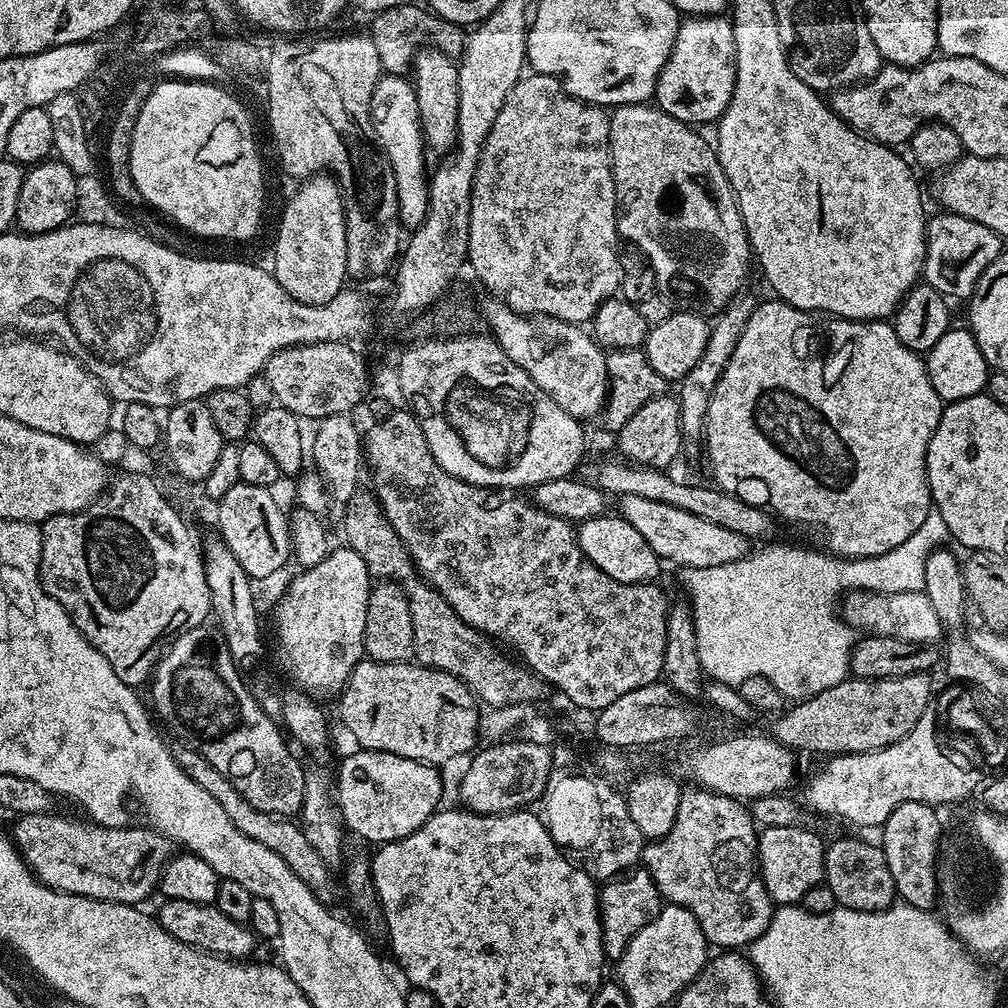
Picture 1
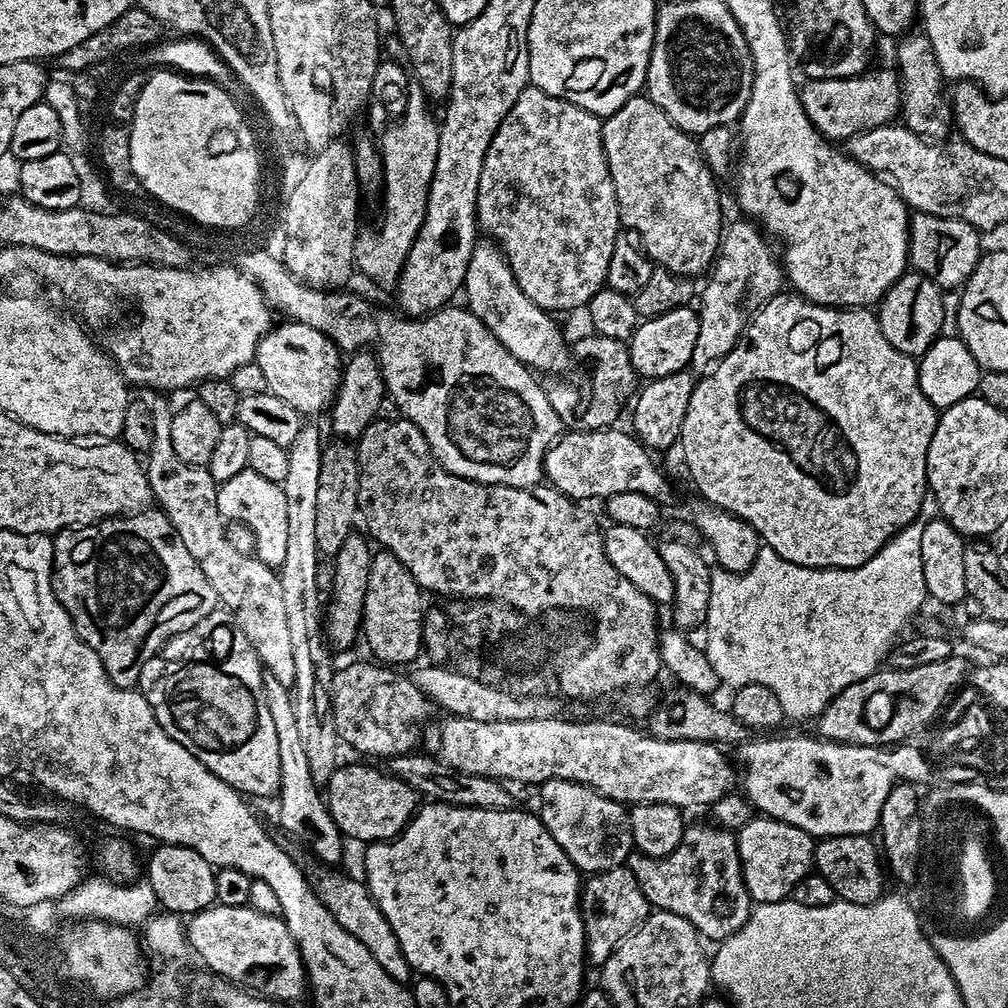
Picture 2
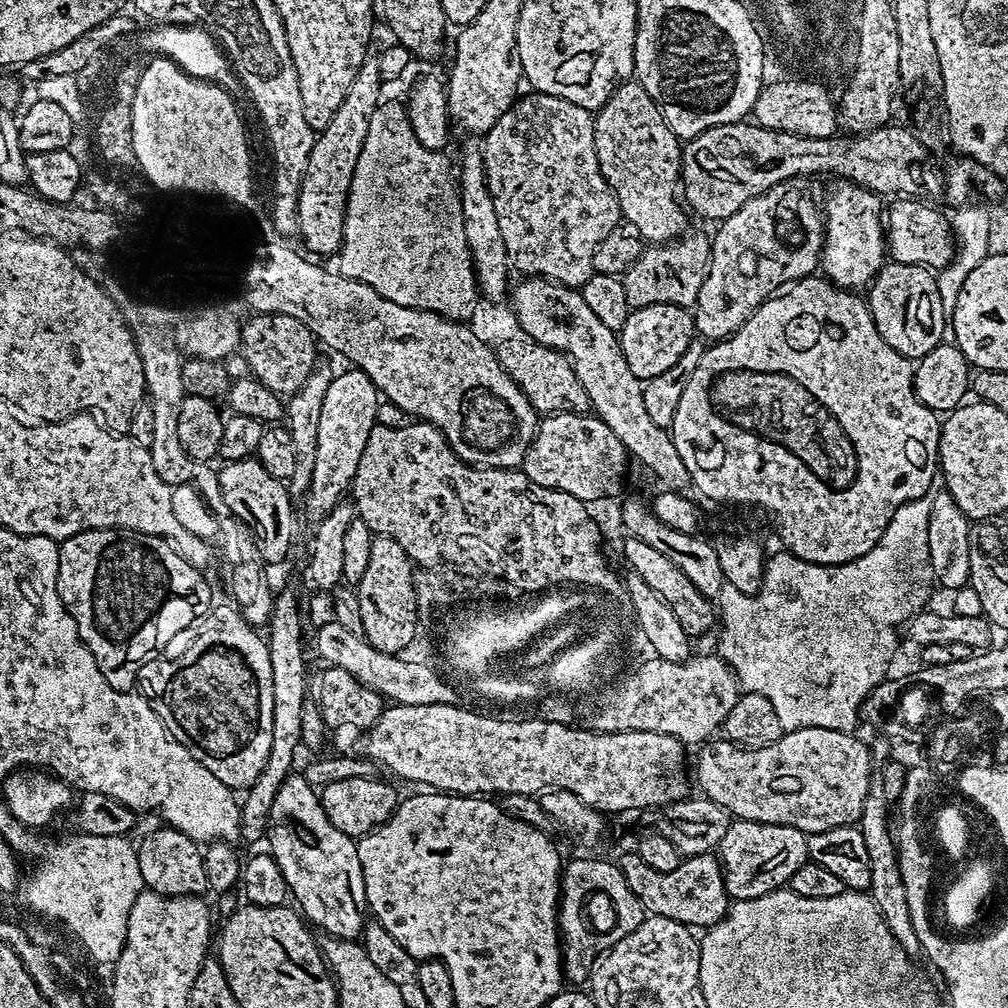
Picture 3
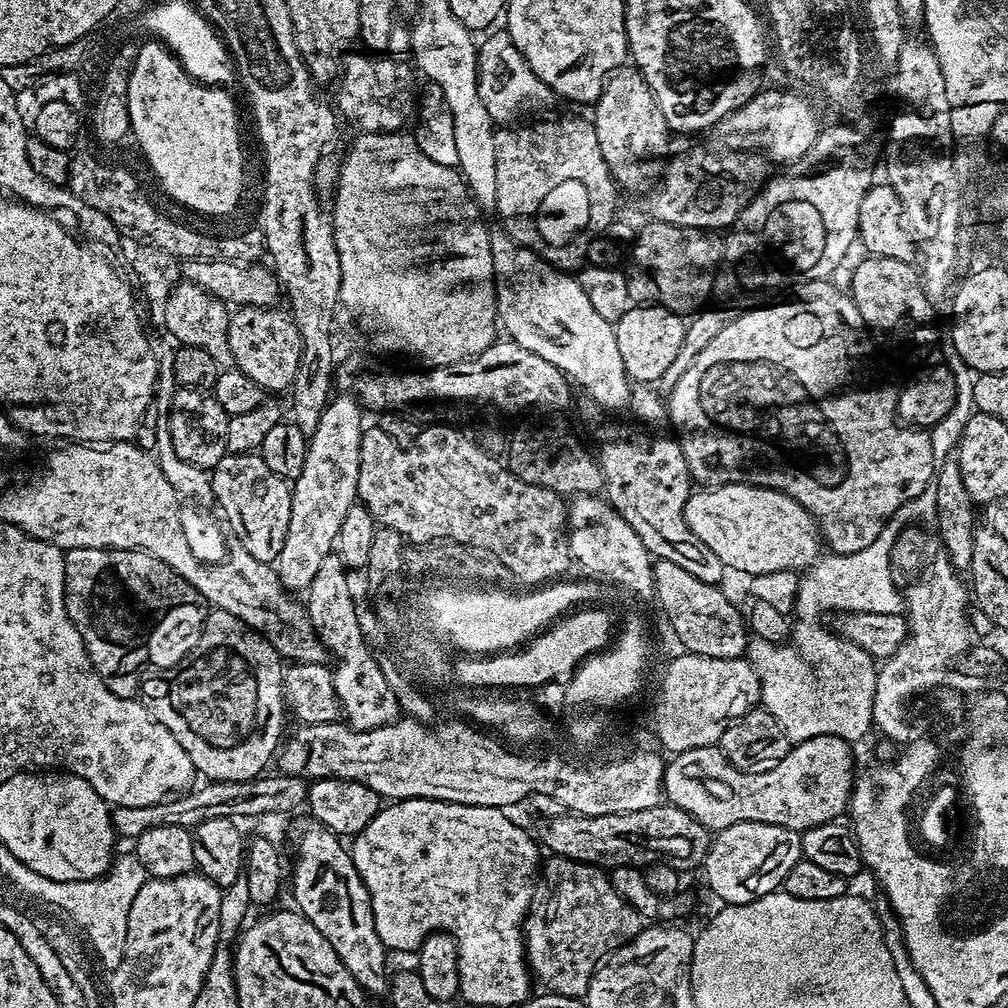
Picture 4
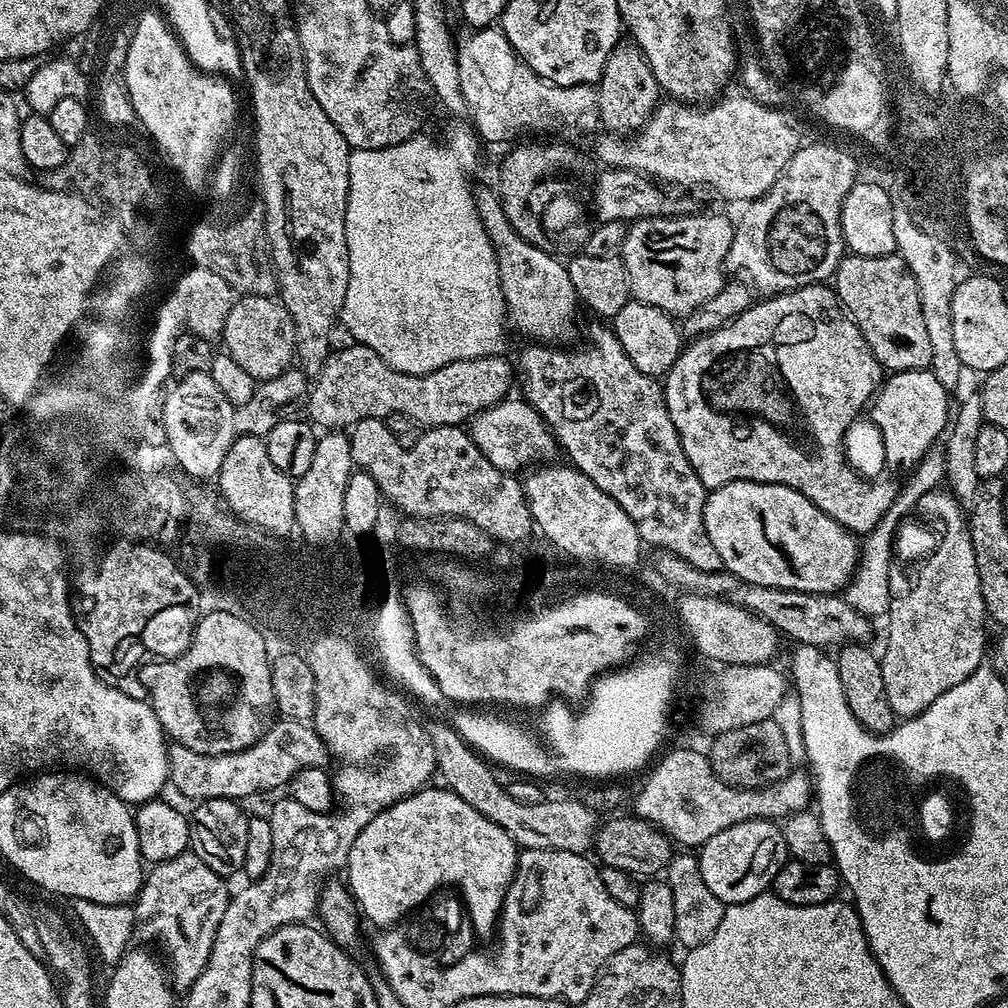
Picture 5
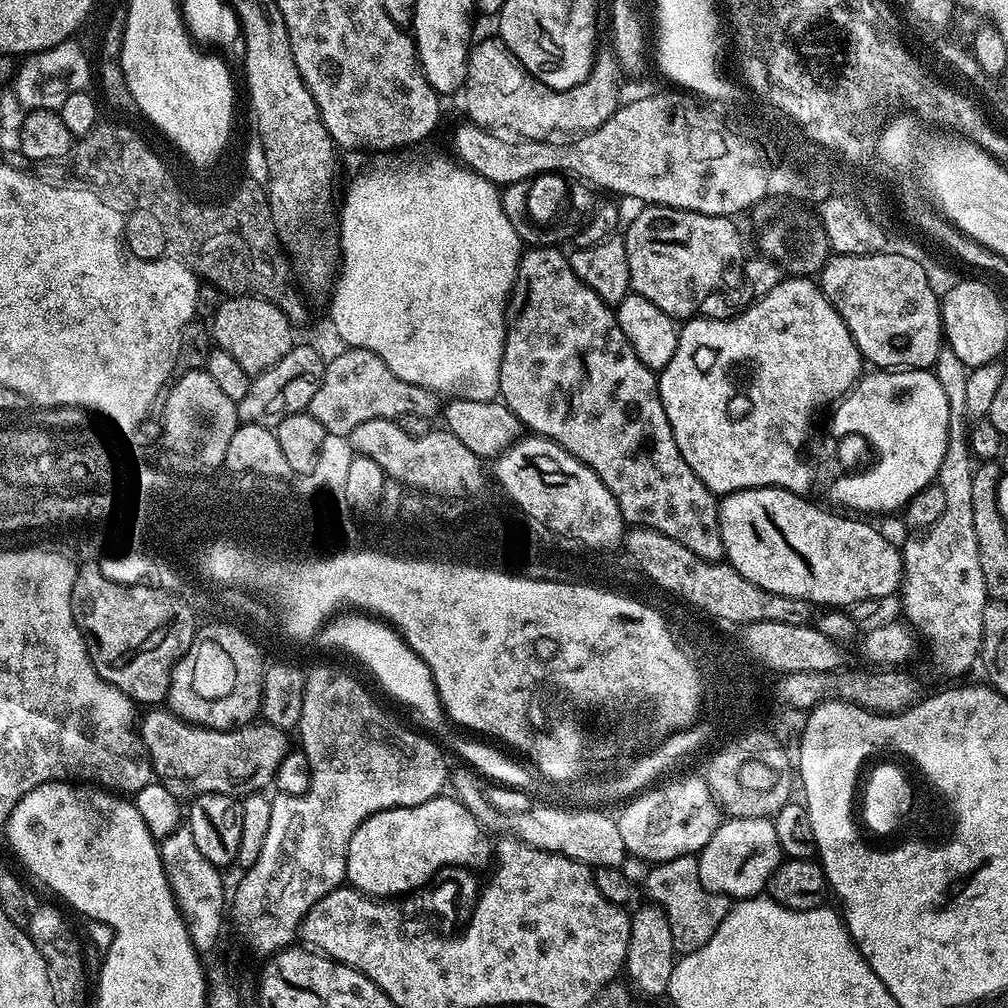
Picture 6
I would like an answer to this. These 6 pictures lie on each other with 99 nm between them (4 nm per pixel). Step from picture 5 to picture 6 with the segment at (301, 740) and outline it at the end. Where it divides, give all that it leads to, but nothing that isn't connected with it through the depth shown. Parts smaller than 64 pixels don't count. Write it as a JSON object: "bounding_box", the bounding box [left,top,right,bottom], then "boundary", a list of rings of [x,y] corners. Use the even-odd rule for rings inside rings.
{"bounding_box":[138,710,290,798],"boundary":[[[148,710],[138,724],[138,736],[142,741],[148,758],[152,762],[155,779],[170,794],[177,798],[195,798],[202,794],[227,794],[243,798],[249,794],[260,794],[264,787],[271,785],[276,779],[278,766],[290,751],[288,744],[289,733],[283,728],[276,728],[273,724],[253,722],[243,728],[233,728],[231,732],[219,732],[217,728],[199,728],[187,720],[180,719],[171,710]]]}

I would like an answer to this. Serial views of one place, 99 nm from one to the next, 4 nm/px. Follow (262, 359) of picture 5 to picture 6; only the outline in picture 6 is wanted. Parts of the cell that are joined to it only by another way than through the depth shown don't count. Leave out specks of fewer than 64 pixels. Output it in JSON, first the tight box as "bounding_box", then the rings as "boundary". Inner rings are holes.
{"bounding_box":[210,295,294,378],"boundary":[[[229,295],[216,308],[216,317],[210,320],[210,331],[215,347],[226,350],[255,378],[270,370],[294,347],[294,327],[278,305],[260,296]]]}

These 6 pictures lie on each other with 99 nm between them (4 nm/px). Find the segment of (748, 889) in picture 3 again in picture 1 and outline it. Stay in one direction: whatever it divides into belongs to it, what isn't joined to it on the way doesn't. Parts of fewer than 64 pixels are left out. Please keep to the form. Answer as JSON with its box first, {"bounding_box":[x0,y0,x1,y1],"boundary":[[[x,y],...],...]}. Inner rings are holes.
{"bounding_box":[758,826,825,905],"boundary":[[[808,826],[765,828],[759,833],[758,839],[760,877],[764,879],[764,885],[773,905],[799,905],[806,890],[814,890],[814,886],[818,886],[823,881],[825,841],[820,841]]]}

